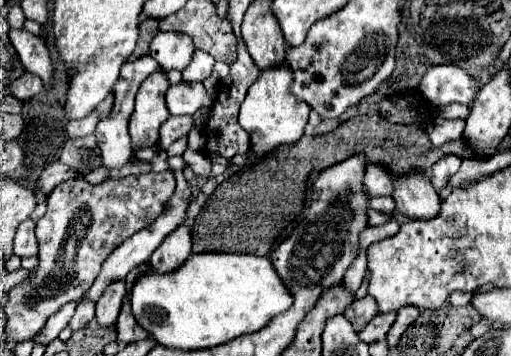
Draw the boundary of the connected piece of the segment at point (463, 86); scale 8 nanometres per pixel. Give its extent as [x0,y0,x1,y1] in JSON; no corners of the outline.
[421,66,479,106]

